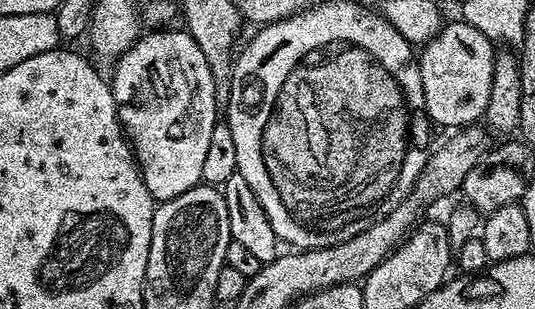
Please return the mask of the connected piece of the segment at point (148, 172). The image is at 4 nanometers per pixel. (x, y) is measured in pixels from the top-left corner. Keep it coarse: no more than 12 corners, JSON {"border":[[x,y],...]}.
{"border":[[156,29],[110,75],[156,201],[201,182],[216,82],[187,30]]}

